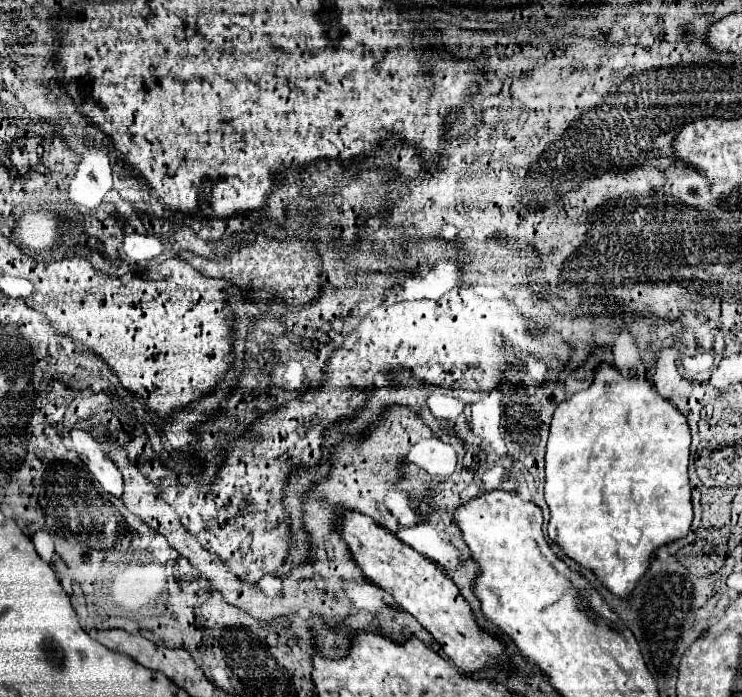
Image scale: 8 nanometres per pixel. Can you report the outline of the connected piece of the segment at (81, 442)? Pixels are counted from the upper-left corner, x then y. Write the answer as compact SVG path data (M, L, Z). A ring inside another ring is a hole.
M71 429L69 435L71 435L71 441L73 441L77 455L89 467L91 475L103 485L103 489L113 495L121 495L123 493L121 471L117 469L113 459L109 459L105 455L105 451L97 443L97 439L93 439L93 435L89 435L83 429Z

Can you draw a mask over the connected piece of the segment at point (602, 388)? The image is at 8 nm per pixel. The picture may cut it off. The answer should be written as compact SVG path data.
M599 363L597 367L595 367L595 371L593 371L593 381L589 383L589 387L585 387L585 389L581 389L581 391L577 391L575 395L571 395L571 397L567 397L563 403L559 403L557 405L557 409L555 409L555 413L553 413L553 419L551 419L551 431L549 431L549 441L547 441L547 455L545 455L545 473L547 473L547 481L545 481L545 501L547 501L547 505L549 505L549 509L551 509L551 521L549 521L549 539L551 541L555 541L555 543L559 543L561 547L563 547L563 551L565 551L565 555L567 557L573 557L577 563L581 563L581 565L585 565L587 569L591 569L591 571L595 571L595 575L603 581L603 585L611 591L611 593L615 593L615 595L619 595L619 597L627 597L631 591L633 591L633 585L639 581L639 577L645 573L645 569L649 567L649 559L651 559L651 555L657 551L657 547L659 545L665 545L665 543L669 543L669 541L675 541L675 539L681 539L681 537L685 537L687 535L687 531L689 531L689 525L691 525L691 521L693 521L693 509L691 509L691 491L689 491L689 481L687 481L687 465L689 465L689 443L691 443L691 433L689 433L689 427L687 427L687 417L671 403L671 401L667 401L665 397L661 397L659 393L657 393L657 389L653 387L653 383L647 379L647 377L639 377L639 375L635 375L633 379L631 377L625 377L619 369L615 369L613 365L609 365L609 363Z

